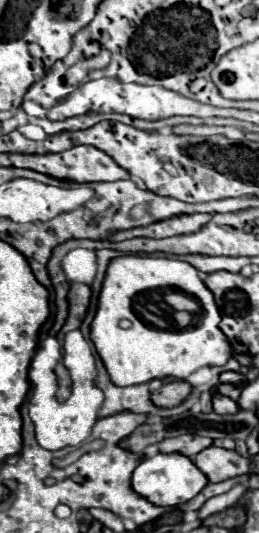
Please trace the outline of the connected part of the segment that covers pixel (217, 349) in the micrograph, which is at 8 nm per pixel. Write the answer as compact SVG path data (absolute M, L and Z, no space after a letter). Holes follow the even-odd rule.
M119 256L111 260L103 290L99 294L97 314L91 322L91 340L113 384L131 386L149 382L153 378L185 380L203 366L223 366L231 358L229 340L219 330L221 314L215 304L213 292L205 286L197 272L199 270L191 264L173 258ZM157 288L181 290L195 298L199 310L193 312L189 326L177 328L173 322L169 324L161 318L159 304L145 304L145 294ZM121 318L131 320L133 326L123 330L119 326Z

